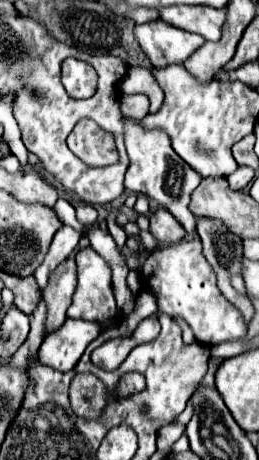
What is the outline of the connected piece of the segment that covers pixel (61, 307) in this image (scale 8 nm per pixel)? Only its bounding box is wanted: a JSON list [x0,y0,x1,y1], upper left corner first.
[44,258,76,332]

